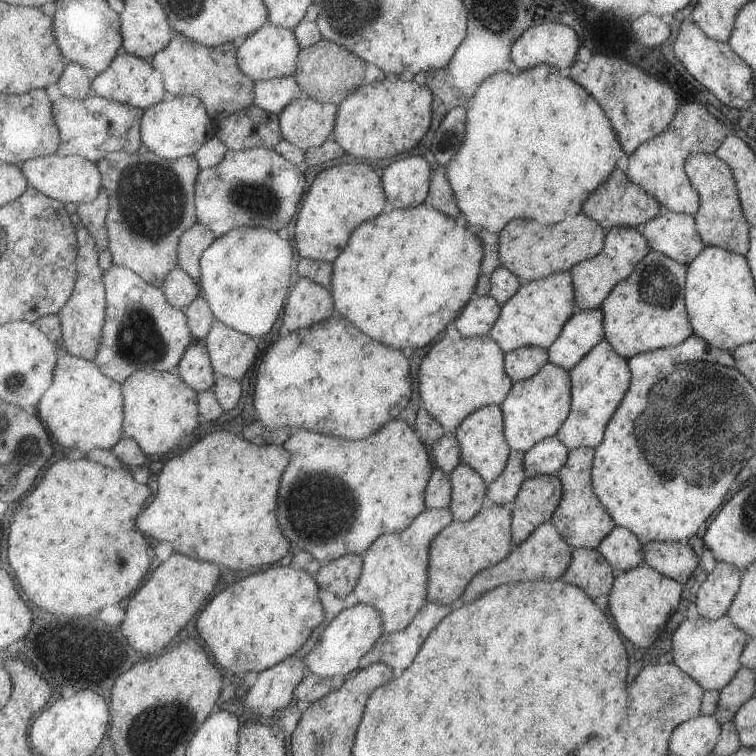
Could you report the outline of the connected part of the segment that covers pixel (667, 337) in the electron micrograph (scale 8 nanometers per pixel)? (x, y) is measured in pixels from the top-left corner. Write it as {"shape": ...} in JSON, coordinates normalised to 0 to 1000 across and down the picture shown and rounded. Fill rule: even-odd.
{"shape":[[[858,331],[829,369],[810,381],[794,402],[799,448],[827,476],[845,467],[889,459],[915,442],[905,406],[907,351],[894,348],[868,331]]]}

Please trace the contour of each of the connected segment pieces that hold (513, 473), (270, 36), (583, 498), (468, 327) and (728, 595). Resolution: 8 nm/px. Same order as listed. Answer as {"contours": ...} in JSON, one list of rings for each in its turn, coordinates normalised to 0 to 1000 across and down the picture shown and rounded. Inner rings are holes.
{"contours":[[[[677,595],[672,618],[660,632],[646,642],[646,664],[677,671],[698,634],[693,598]]],[[[353,29],[348,37],[323,53],[315,63],[315,79],[319,93],[336,107],[358,106],[392,98],[398,65],[389,40],[376,38]]],[[[763,591],[754,595],[751,612],[737,624],[743,639],[746,640],[746,660],[730,690],[741,701],[747,714],[759,725],[771,724],[775,726],[788,726],[795,713],[806,706],[806,702],[813,696],[813,689],[806,680],[804,675],[795,667],[788,652],[783,646],[783,608],[787,606],[787,595],[783,593]]],[[[626,392],[601,429],[611,444],[644,443],[661,421],[663,411],[664,403],[653,392]]],[[[948,742],[921,783],[923,815],[942,821],[959,813],[978,778],[979,761],[975,750]]]]}

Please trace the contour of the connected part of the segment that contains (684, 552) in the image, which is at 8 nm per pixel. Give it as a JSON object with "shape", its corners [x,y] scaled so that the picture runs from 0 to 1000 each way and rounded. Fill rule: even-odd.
{"shape":[[[864,716],[862,718],[851,718],[849,729],[852,733],[851,746],[902,774],[917,759],[921,750],[922,737],[907,717]]]}

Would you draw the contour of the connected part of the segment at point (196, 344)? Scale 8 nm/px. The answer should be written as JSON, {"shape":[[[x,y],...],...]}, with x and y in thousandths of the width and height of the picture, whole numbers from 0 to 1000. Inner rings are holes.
{"shape":[[[259,450],[254,454],[245,466],[243,474],[239,475],[233,492],[263,520],[286,511],[288,497],[280,480],[280,471],[270,451]]]}

